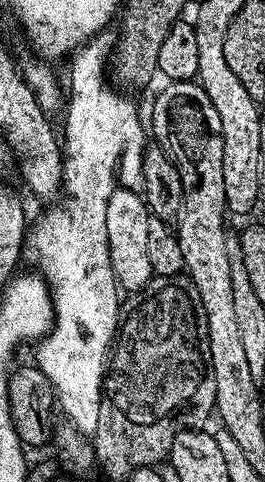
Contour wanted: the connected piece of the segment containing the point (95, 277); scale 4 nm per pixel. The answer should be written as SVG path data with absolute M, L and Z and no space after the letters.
M107 34L94 35L71 59L73 68L69 71L69 87L67 83L69 112L65 115L65 135L63 131L65 168L61 173L63 191L66 196L69 194L69 200L62 207L51 208L37 224L34 222L27 239L27 255L37 262L36 270L49 286L49 296L53 299L53 326L49 328L48 335L36 344L35 366L51 381L56 402L67 411L70 421L74 423L70 424L81 433L92 433L99 425L101 389L107 374L113 337L117 334L119 288L109 256L107 201L118 183L130 189L141 187L141 158L147 146L147 127L141 124L136 105L127 96L120 95L125 93L107 78L107 64L115 46L114 36Z

